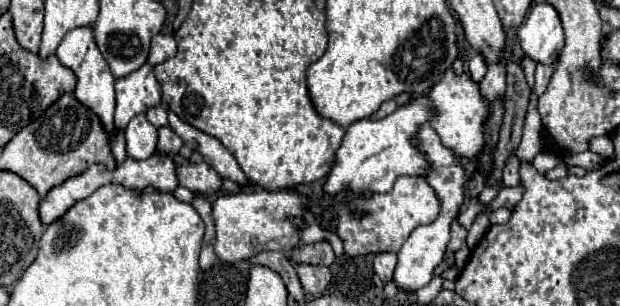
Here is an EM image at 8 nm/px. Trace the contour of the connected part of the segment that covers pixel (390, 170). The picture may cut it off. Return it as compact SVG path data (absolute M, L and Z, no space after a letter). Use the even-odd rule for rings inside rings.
M453 70L433 86L431 94L413 100L407 106L397 108L391 116L381 120L359 120L347 128L347 134L337 150L335 166L327 178L325 192L331 196L337 194L343 186L353 192L389 192L395 178L401 174L407 176L425 176L427 164L425 158L409 144L409 138L417 132L423 122L431 122L441 136L441 142L451 148L461 158L473 158L483 148L483 120L487 116L487 106L479 94L479 84L469 76L455 76Z

